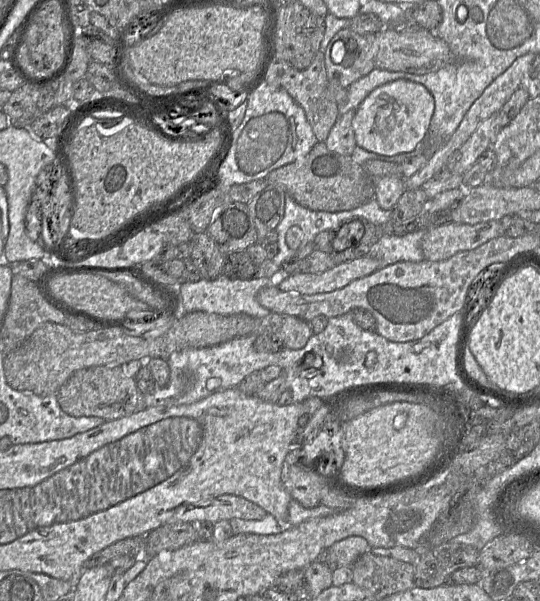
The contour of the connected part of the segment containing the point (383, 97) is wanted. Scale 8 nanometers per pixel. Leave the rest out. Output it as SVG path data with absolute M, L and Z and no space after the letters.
M399 79L381 85L356 110L352 122L356 143L361 148L382 156L411 153L427 140L434 111L434 97L421 83Z

